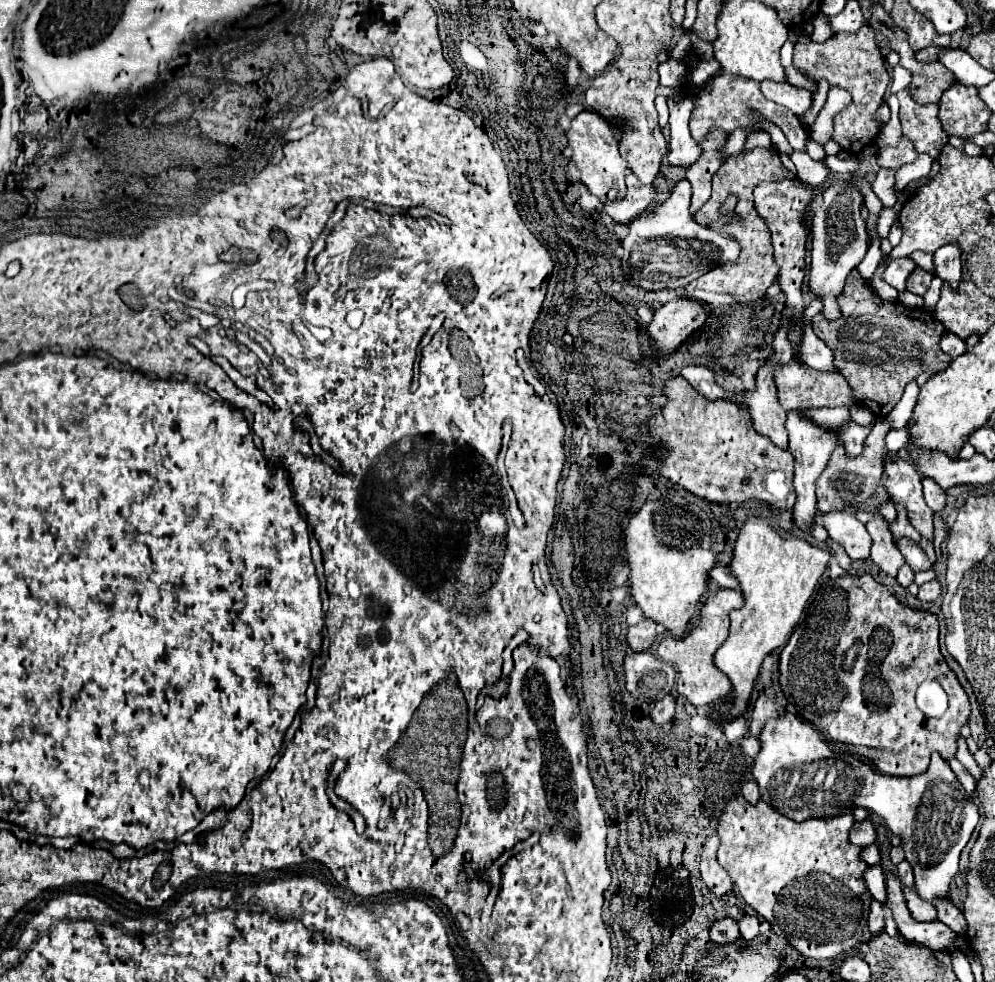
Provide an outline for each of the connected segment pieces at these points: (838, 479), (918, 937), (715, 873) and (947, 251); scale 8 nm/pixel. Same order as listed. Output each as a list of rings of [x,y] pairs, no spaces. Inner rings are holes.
[[[877,420],[871,428],[871,434],[867,436],[863,454],[857,458],[845,456],[843,446],[837,446],[835,454],[831,454],[831,458],[827,462],[827,470],[823,470],[823,474],[817,478],[817,510],[821,514],[845,510],[845,508],[857,508],[857,506],[865,504],[865,500],[869,496],[875,494],[881,474],[883,474],[883,462],[889,456],[889,448],[885,444],[885,436],[889,430],[891,430],[891,426],[887,420]]]
[[[891,872],[885,874],[885,884],[887,884],[887,902],[885,906],[891,910],[899,932],[915,942],[915,944],[923,944],[929,946],[931,950],[959,950],[959,948],[967,948],[967,942],[963,940],[963,936],[955,934],[949,926],[945,926],[943,922],[935,920],[935,922],[915,922],[911,918],[911,912],[907,910],[905,898],[903,898],[903,884],[899,882],[899,878]]]
[[[715,834],[709,840],[709,846],[705,846],[703,854],[701,854],[701,878],[703,878],[705,886],[711,890],[711,894],[725,896],[725,894],[731,894],[733,882],[731,882],[729,874],[717,862],[717,846],[719,846],[719,838]]]
[[[947,244],[933,254],[935,276],[957,290],[961,280],[961,252],[957,244]]]

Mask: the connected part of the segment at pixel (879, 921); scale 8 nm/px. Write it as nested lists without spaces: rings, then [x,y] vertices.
[[[871,900],[871,914],[869,914],[867,926],[869,926],[869,932],[871,932],[873,936],[883,932],[883,906],[881,906],[881,902],[877,902],[877,900]]]

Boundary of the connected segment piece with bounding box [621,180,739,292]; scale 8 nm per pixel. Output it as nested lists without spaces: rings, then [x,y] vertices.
[[[681,180],[673,188],[673,194],[651,214],[631,220],[629,232],[621,240],[621,270],[633,286],[651,292],[683,288],[717,264],[735,260],[739,256],[739,244],[733,238],[723,238],[721,234],[693,220],[689,214],[689,202],[691,184],[688,180]]]

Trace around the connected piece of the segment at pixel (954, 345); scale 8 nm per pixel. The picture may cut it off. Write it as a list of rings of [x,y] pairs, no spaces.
[[[945,330],[943,336],[941,336],[941,350],[945,354],[949,354],[951,358],[955,358],[955,356],[963,354],[967,350],[967,346],[965,346],[965,340],[961,340],[957,334]]]

